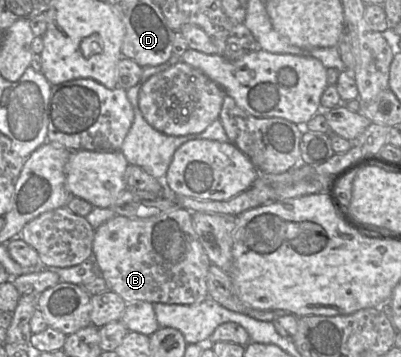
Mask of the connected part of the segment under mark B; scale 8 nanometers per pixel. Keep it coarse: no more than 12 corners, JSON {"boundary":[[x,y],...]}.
{"boundary":[[191,211],[115,216],[92,259],[127,304],[209,297]]}

